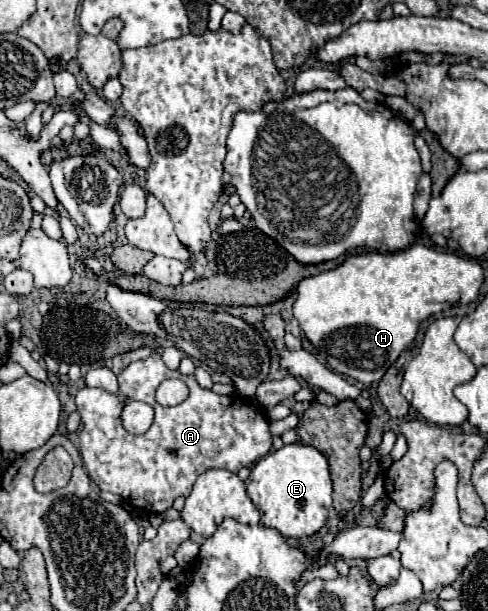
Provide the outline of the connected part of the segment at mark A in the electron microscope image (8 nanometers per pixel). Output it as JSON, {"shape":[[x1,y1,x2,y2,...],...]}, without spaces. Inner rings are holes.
{"shape":[[153,351,143,361,131,363,127,369,119,373,119,393,117,395,105,393,103,389,83,387,77,393,75,403,77,403,77,411,81,413,81,421,83,421,83,429,79,431,79,451,89,471,89,477,97,483,101,491,111,491,115,495,121,495,127,503,139,509,145,509,147,513,163,513,173,505,177,497,181,495,187,497,193,489,195,479,207,469,227,469,227,471,237,473,241,467,251,467,255,461,265,457,273,445,273,435,269,431,269,419,263,409,255,407,253,403,245,399,239,399,233,395,217,395,211,389,203,389,195,381,193,375,185,377,179,371,171,371,163,363,157,351],[171,377,183,379,187,383,189,397,175,407,161,407,155,401,155,391,165,379,171,379],[125,397,145,401,155,409,155,421,145,435,131,435,123,429,119,413,121,413]]}

